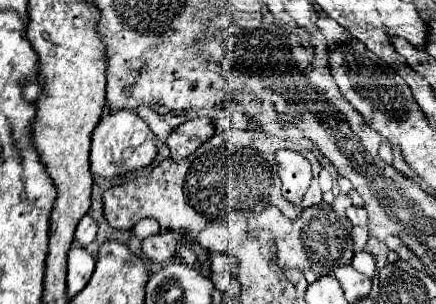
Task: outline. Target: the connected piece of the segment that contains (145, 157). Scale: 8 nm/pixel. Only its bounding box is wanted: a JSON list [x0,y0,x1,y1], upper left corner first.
[91,111,157,179]

